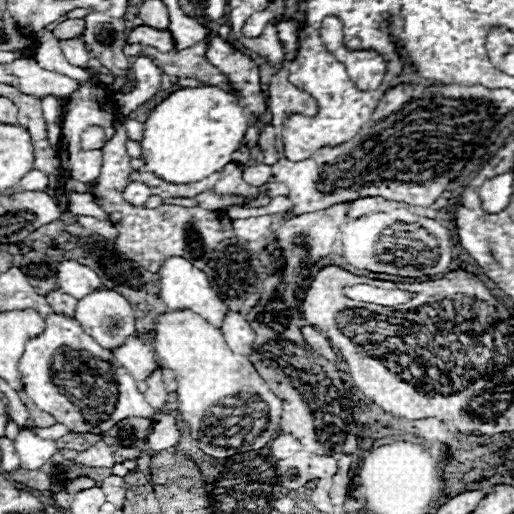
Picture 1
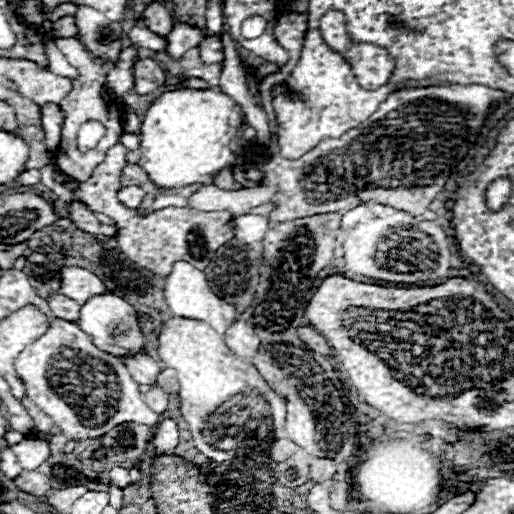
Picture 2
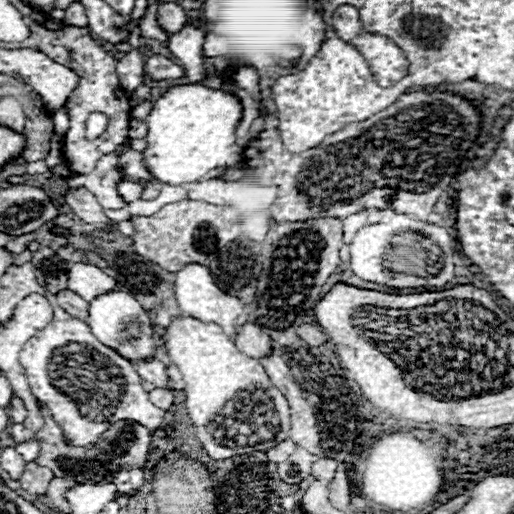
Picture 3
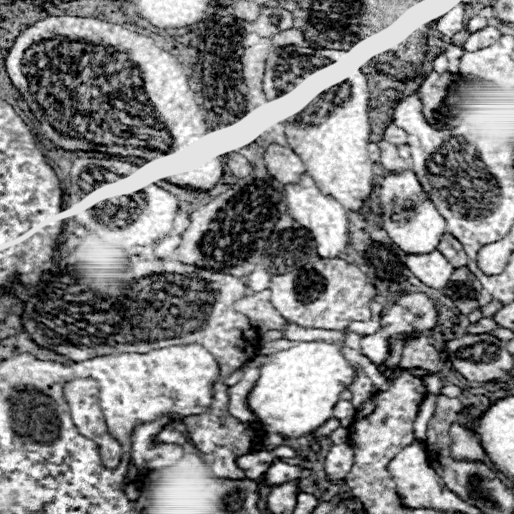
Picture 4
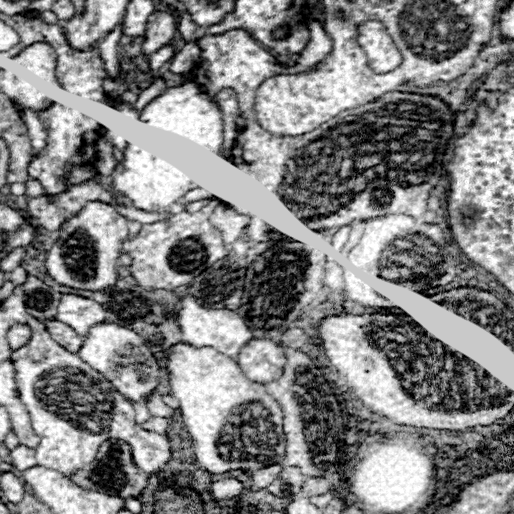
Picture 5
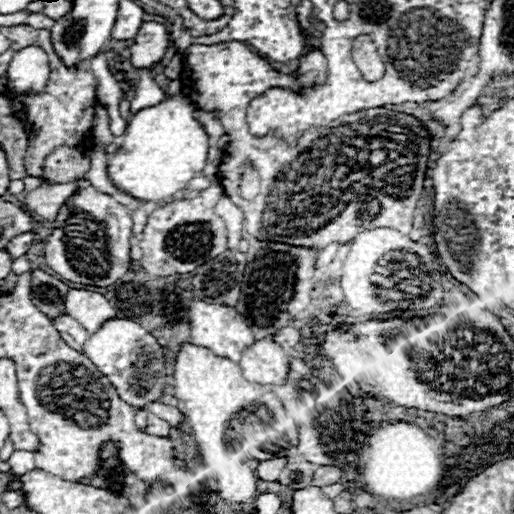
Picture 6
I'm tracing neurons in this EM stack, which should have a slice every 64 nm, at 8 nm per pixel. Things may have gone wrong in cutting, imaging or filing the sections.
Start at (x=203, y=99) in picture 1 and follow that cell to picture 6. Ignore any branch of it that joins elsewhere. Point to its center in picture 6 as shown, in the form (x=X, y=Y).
(x=165, y=148)

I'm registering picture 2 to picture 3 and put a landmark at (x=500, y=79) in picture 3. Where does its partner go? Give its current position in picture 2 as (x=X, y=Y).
(x=490, y=78)

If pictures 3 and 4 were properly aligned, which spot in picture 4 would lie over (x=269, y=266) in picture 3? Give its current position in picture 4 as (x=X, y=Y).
(x=254, y=240)

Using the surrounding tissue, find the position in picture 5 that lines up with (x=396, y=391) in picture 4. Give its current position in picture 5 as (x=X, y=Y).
(x=75, y=172)

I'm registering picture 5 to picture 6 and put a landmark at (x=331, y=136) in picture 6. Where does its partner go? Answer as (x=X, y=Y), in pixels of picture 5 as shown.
(x=341, y=125)

